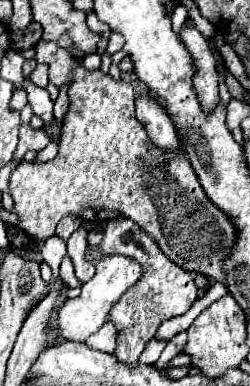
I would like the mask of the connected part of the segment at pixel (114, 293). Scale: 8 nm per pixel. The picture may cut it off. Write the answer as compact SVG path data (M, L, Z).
M106 255L92 259L92 265L96 267L96 275L82 285L82 293L76 299L68 299L60 311L58 311L58 327L60 335L70 341L86 341L92 333L96 333L108 319L110 309L114 303L132 287L142 275L142 267L136 263L136 259L126 255Z

